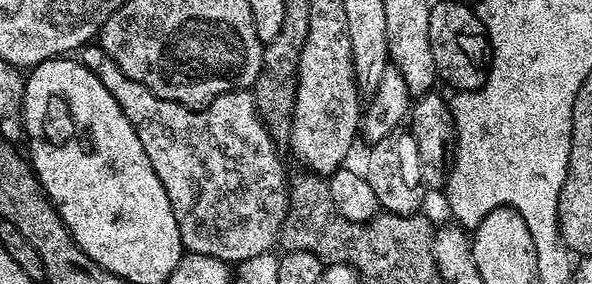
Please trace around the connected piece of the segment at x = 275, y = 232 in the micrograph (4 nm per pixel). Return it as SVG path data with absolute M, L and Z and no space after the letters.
M98 45L84 46L81 51L81 62L83 66L88 67L95 74L97 81L101 81L101 85L105 85L105 89L109 89L109 97L113 97L113 101L117 101L123 116L129 121L129 125L133 125L133 129L141 141L141 149L145 149L145 157L149 157L149 165L153 165L153 173L157 173L157 177L169 197L169 205L173 209L173 217L177 221L177 229L181 233L181 241L188 252L219 258L221 262L228 265L238 265L249 257L268 254L272 250L271 246L274 248L278 244L279 230L287 212L289 175L283 172L283 163L279 160L278 153L275 152L276 140L267 132L267 126L259 119L259 110L255 104L255 97L250 90L230 91L221 97L217 97L212 103L207 104L206 107L192 109L182 107L179 103L174 103L168 99L157 97L152 91L145 89L145 85L133 81L133 77L125 77L125 73L121 73L118 65Z

